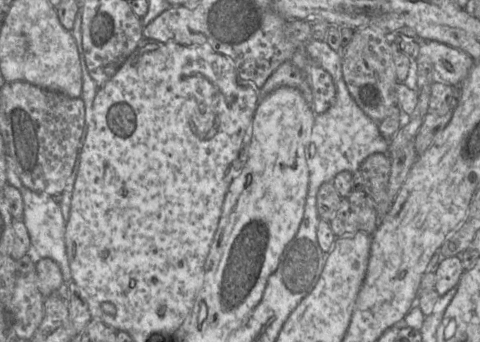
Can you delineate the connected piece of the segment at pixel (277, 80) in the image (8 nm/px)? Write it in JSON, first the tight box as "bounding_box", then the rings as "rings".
{"bounding_box":[259,61,313,107],"rings":[[[290,61],[283,62],[266,80],[259,90],[260,98],[268,95],[281,86],[298,89],[307,103],[312,107],[313,95],[304,74]]]}

